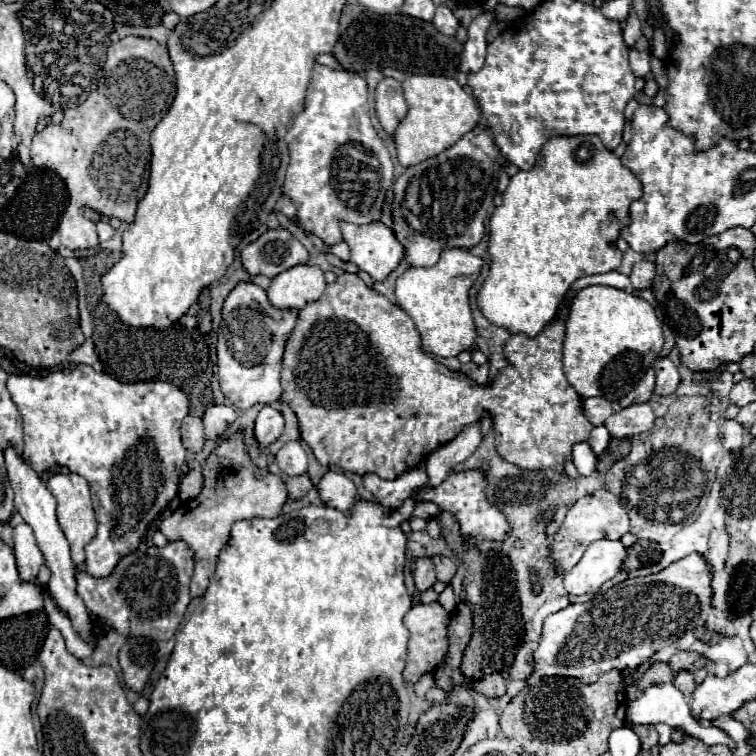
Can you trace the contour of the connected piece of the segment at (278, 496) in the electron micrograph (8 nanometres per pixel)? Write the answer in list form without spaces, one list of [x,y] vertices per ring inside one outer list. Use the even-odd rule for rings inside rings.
[[[242,432],[234,434],[228,440],[222,440],[218,450],[204,464],[204,488],[202,492],[184,502],[172,516],[164,518],[160,530],[168,540],[184,540],[196,556],[196,568],[192,576],[192,596],[202,596],[208,588],[208,582],[216,570],[218,554],[228,544],[230,528],[238,520],[250,518],[274,518],[280,516],[282,506],[288,498],[284,482],[276,474],[266,474],[256,478],[256,466],[244,454]]]

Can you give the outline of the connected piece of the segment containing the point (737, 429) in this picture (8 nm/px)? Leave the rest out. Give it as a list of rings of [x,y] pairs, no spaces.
[[[726,420],[722,426],[720,426],[720,434],[722,434],[722,444],[724,448],[736,452],[740,450],[742,446],[742,434],[746,432],[744,426],[740,426],[740,422],[736,420]]]

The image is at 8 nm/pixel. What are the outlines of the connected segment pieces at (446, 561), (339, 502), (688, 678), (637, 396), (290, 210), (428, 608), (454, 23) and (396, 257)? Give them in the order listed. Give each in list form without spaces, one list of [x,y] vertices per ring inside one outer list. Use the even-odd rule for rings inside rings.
[[[432,556],[432,562],[434,562],[434,566],[436,566],[436,570],[438,570],[438,580],[442,580],[442,582],[450,582],[452,580],[452,576],[454,576],[454,562],[450,560],[450,558],[446,558],[446,556]]]
[[[326,472],[324,478],[318,482],[320,498],[326,506],[340,510],[342,514],[350,514],[352,506],[356,504],[356,484],[338,472]]]
[[[680,672],[680,674],[676,674],[672,684],[674,684],[674,686],[680,690],[680,692],[684,692],[686,696],[688,696],[688,694],[692,694],[692,692],[694,692],[694,688],[696,688],[694,676],[692,676],[690,672]]]
[[[650,368],[650,370],[644,374],[644,378],[634,386],[634,390],[620,400],[620,406],[630,406],[630,404],[648,402],[648,400],[652,398],[652,394],[654,394],[654,380],[656,380],[656,372],[654,372],[654,368]]]
[[[284,195],[281,196],[281,198],[277,201],[275,210],[283,213],[290,220],[293,220],[296,216],[296,208],[294,204],[288,197]]]
[[[440,602],[432,604],[416,604],[408,614],[404,616],[404,624],[410,630],[410,644],[408,644],[408,660],[404,668],[404,680],[410,684],[416,684],[422,674],[434,672],[448,654],[448,624],[450,614],[442,608]]]
[[[440,4],[438,8],[436,8],[436,14],[434,14],[434,26],[442,32],[442,34],[446,34],[446,36],[454,36],[456,34],[456,30],[458,30],[458,26],[460,26],[460,22],[458,22],[458,18],[452,14],[452,10],[448,8],[448,6],[444,6],[444,4]]]
[[[342,222],[340,224],[342,228],[342,238],[344,242],[350,246],[350,262],[354,262],[360,270],[368,272],[374,280],[384,280],[402,260],[402,254],[404,254],[404,248],[402,244],[396,240],[392,228],[384,226],[382,222],[370,222],[370,224],[350,224],[350,222]]]

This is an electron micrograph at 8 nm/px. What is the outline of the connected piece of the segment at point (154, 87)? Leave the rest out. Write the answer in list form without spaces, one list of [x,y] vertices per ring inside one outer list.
[[[126,36],[108,48],[108,60],[102,68],[102,80],[98,88],[76,108],[64,110],[60,124],[48,124],[32,140],[32,162],[36,168],[54,170],[66,184],[70,194],[68,202],[90,206],[92,210],[124,222],[132,222],[136,214],[136,204],[148,189],[150,175],[150,132],[168,112],[176,96],[174,70],[166,46],[160,46],[152,38]]]

